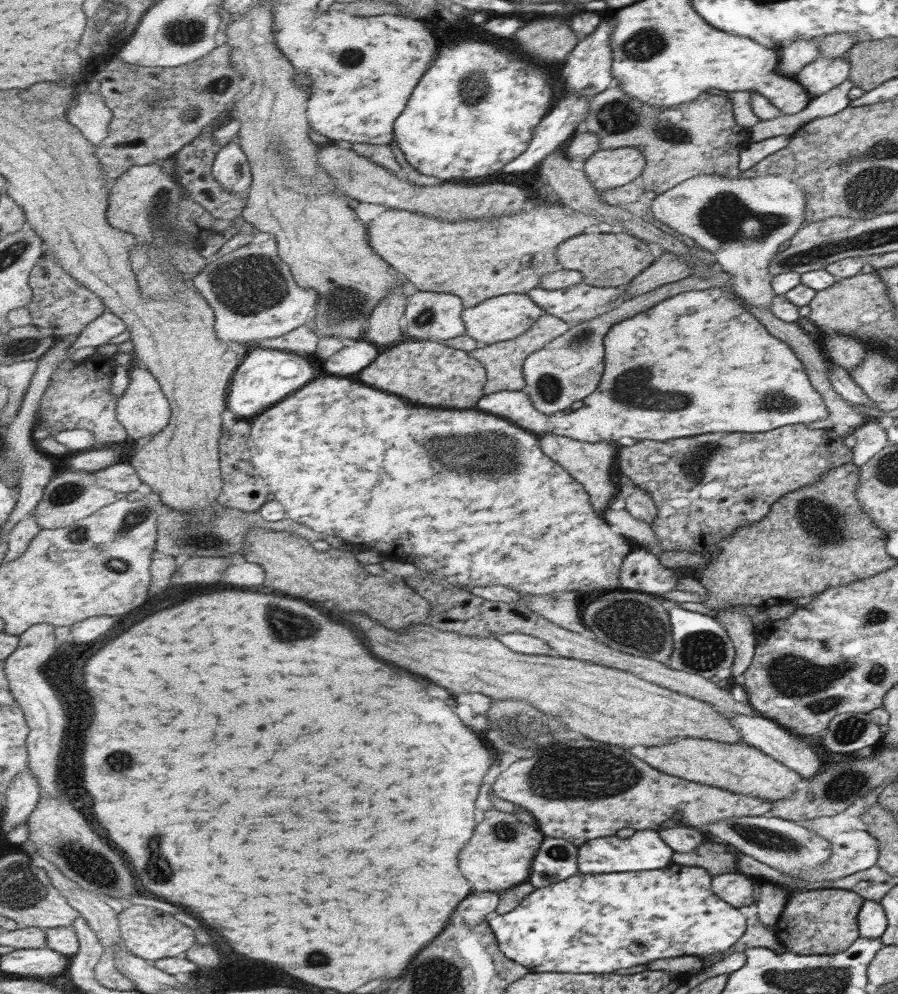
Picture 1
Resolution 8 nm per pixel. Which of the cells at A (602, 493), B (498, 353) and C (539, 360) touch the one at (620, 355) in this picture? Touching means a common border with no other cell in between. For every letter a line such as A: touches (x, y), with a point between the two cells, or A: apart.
A: touches (575, 439)
B: touches (503, 390)
C: touches (658, 302)

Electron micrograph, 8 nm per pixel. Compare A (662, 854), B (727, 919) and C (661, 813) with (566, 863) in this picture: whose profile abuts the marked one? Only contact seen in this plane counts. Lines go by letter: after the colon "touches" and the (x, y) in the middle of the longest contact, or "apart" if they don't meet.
A: touches (576, 859)
B: touches (556, 881)
C: touches (561, 838)

